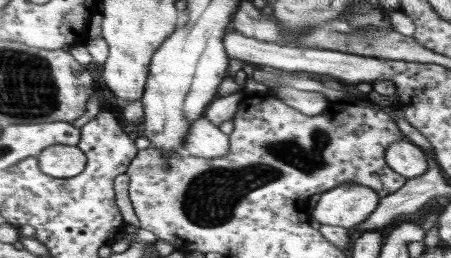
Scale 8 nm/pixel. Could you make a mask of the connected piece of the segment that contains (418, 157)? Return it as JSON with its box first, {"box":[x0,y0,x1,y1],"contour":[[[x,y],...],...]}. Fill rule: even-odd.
{"box":[385,139,428,179],"contour":[[[405,139],[389,145],[385,152],[385,161],[393,171],[407,179],[419,177],[428,170],[423,149],[418,144]]]}

